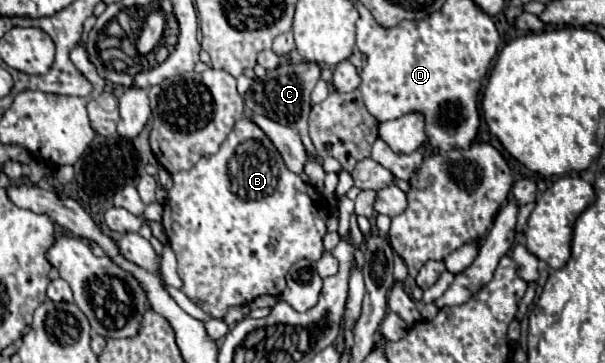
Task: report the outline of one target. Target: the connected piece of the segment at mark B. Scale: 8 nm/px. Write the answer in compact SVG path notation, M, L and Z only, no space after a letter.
M248 118L236 122L220 150L200 158L196 166L172 174L174 186L164 204L162 224L178 258L182 292L210 318L224 318L228 308L246 306L258 296L280 296L286 288L288 268L306 256L322 256L328 208L318 192L290 172L274 144Z

